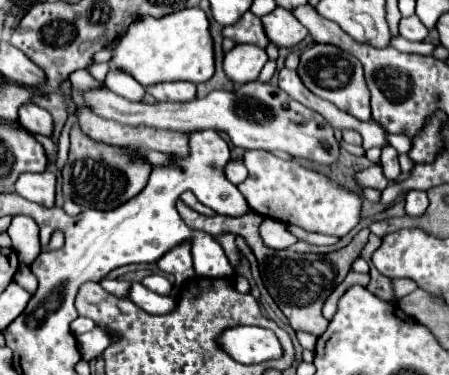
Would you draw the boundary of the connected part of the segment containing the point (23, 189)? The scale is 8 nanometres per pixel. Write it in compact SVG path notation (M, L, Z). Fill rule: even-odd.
M48 170L40 174L20 174L16 180L16 192L30 202L52 208L56 194L56 176Z

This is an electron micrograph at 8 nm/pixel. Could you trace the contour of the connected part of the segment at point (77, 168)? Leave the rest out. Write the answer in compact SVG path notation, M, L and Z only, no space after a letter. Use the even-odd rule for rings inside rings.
M76 124L70 130L70 152L68 162L62 168L62 194L66 200L74 200L82 208L114 210L126 200L142 192L148 182L148 164L142 160L128 160L128 150L96 144Z

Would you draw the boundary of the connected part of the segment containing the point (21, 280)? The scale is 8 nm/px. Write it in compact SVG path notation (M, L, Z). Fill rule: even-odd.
M20 264L20 268L16 270L16 274L14 274L14 282L18 282L24 290L28 290L30 294L34 294L36 292L36 286L38 286L38 282L36 282L36 276L30 272L30 268L26 266L26 264Z

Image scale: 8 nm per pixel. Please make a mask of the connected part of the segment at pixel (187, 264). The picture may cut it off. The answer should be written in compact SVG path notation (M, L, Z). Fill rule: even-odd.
M182 242L178 246L174 246L172 250L168 250L164 254L164 258L160 262L156 262L158 268L166 274L172 274L176 278L176 284L182 284L186 280L190 280L194 276L194 268L192 268L192 252L190 252L190 244Z

